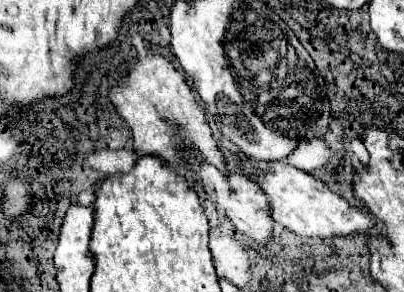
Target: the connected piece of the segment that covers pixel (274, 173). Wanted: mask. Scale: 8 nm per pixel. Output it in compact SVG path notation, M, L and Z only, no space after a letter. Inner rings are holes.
M286 160L274 162L270 172L256 178L256 184L266 192L270 200L272 218L298 236L334 240L338 236L346 238L352 234L368 234L376 226L376 220L372 216L364 214L360 208L352 206L348 200L332 192L322 180L316 180L314 176L290 166Z

